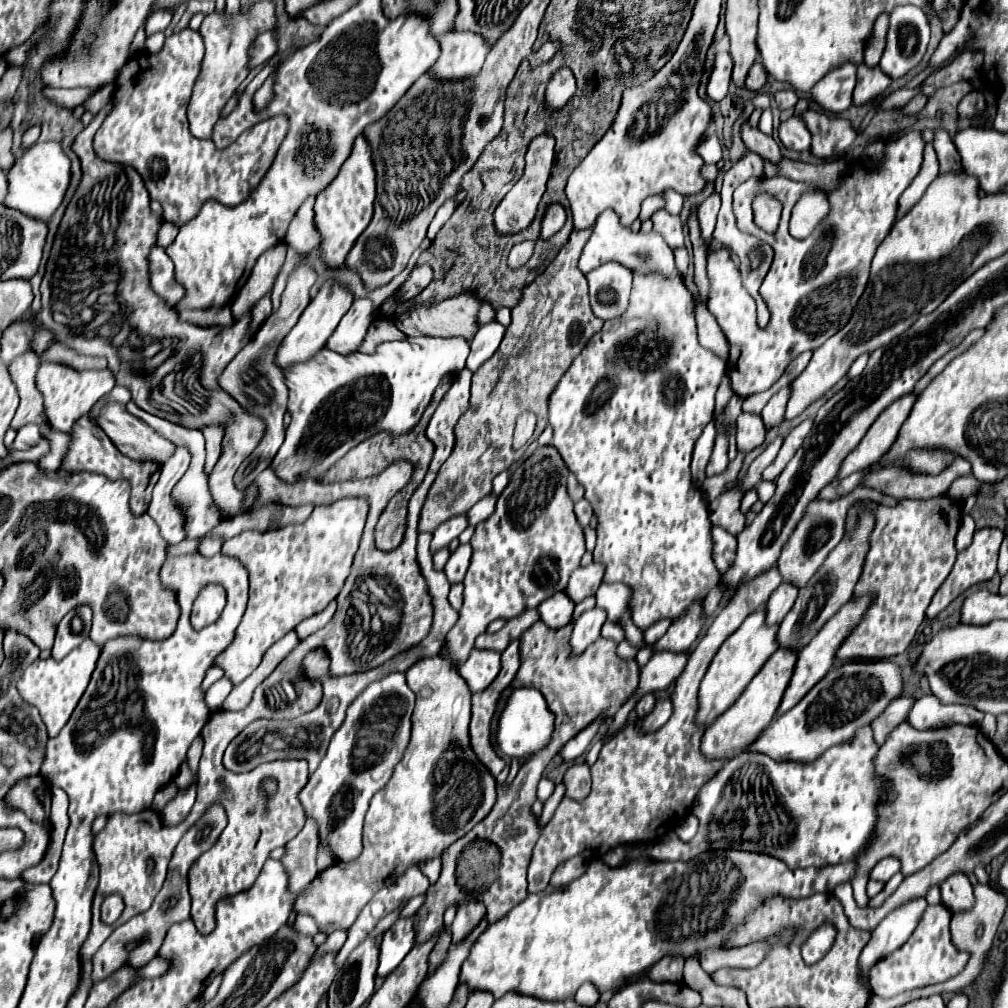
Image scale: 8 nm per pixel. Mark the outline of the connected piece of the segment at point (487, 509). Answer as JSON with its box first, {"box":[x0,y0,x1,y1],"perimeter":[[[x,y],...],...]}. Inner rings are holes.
{"box":[468,494,498,526],"perimeter":[[[488,494],[486,498],[478,500],[478,502],[468,510],[468,514],[470,514],[470,526],[476,526],[478,522],[484,522],[484,520],[494,512],[496,500],[498,500],[498,498],[496,498],[494,494]]]}

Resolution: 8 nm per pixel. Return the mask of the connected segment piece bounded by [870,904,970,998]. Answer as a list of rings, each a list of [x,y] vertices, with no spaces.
[[[942,904],[928,906],[924,910],[920,924],[912,932],[912,936],[906,940],[906,944],[898,948],[896,952],[888,954],[886,958],[878,960],[870,968],[870,986],[876,996],[892,998],[906,990],[914,990],[914,988],[922,988],[922,986],[930,986],[930,984],[938,984],[938,982],[946,982],[948,978],[954,978],[956,974],[964,970],[968,958],[970,958],[968,952],[960,952],[952,944],[950,914],[946,906]]]

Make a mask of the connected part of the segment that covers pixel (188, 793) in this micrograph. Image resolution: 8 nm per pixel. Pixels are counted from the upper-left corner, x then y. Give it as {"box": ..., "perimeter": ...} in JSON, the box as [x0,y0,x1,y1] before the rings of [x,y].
{"box":[162,780,196,826],"perimeter":[[[196,780],[186,790],[178,790],[176,796],[164,806],[162,820],[168,826],[174,826],[174,824],[182,822],[188,816],[188,812],[192,810],[192,806],[194,806],[194,798],[196,798]]]}

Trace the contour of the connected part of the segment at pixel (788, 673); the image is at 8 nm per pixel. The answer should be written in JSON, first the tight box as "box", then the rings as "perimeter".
{"box":[702,648,798,758],"perimeter":[[[778,648],[770,660],[762,666],[762,670],[756,674],[756,678],[746,686],[746,690],[740,694],[740,698],[724,712],[720,714],[720,718],[708,726],[704,738],[702,738],[702,752],[708,758],[734,758],[734,754],[740,754],[746,750],[746,746],[750,742],[754,742],[754,738],[758,738],[758,734],[770,724],[770,720],[774,718],[780,700],[784,696],[784,690],[792,678],[794,672],[794,664],[798,660],[798,650],[794,648]]]}

